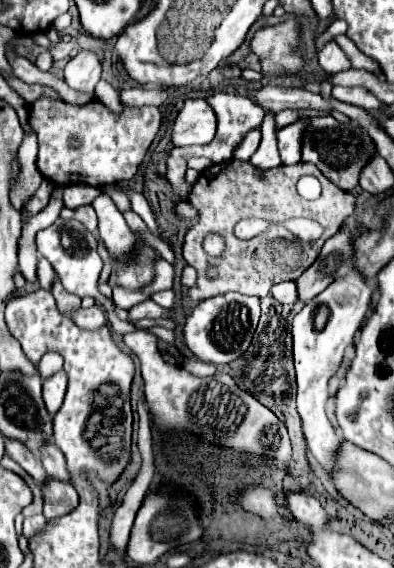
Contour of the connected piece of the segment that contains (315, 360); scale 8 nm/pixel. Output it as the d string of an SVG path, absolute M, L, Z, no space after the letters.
M351 272L347 278L339 278L339 282L333 282L327 286L327 290L307 302L291 322L293 360L297 372L297 410L303 420L307 446L327 474L331 474L335 468L335 450L341 444L341 438L335 434L335 428L331 426L325 410L329 398L327 382L337 372L345 348L353 344L353 334L361 328L361 322L369 312L371 296L373 288L365 286L363 276Z

